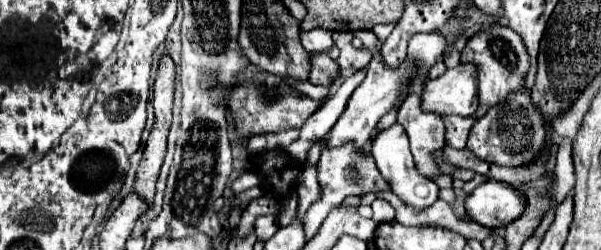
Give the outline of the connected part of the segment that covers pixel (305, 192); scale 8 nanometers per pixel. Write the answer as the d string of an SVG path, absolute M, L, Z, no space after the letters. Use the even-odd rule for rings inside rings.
M304 164L302 172L300 172L300 180L296 184L296 190L298 190L298 196L300 196L300 204L298 204L300 218L306 214L310 204L314 200L318 200L318 196L320 196L320 184L318 184L318 178L316 178L316 168L318 168L316 164Z

